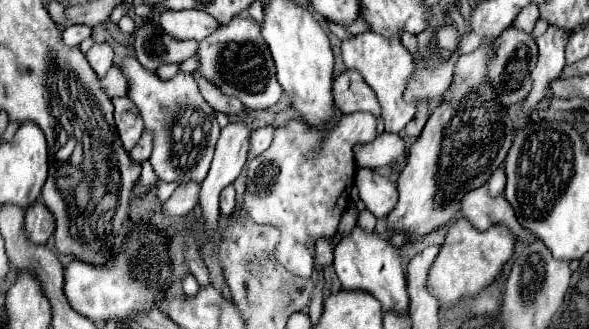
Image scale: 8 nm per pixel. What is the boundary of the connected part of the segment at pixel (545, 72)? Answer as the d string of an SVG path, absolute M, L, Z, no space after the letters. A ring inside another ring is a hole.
M549 24L545 34L535 38L537 48L539 48L539 60L537 60L537 66L531 74L533 90L525 98L523 108L521 108L523 118L529 118L533 108L543 100L543 96L547 94L549 82L559 78L559 74L565 66L565 48L567 48L569 36L571 36L569 30L561 30L561 28L555 28Z

